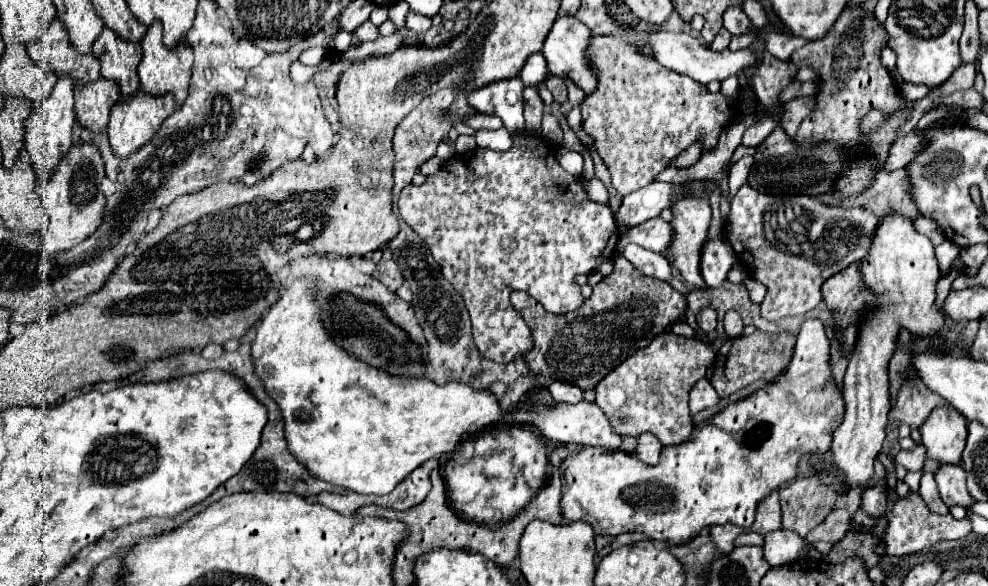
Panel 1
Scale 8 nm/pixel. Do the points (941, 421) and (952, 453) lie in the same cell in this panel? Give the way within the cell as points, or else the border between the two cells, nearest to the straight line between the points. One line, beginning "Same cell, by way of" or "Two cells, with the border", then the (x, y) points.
Same cell, by way of (941, 453)

